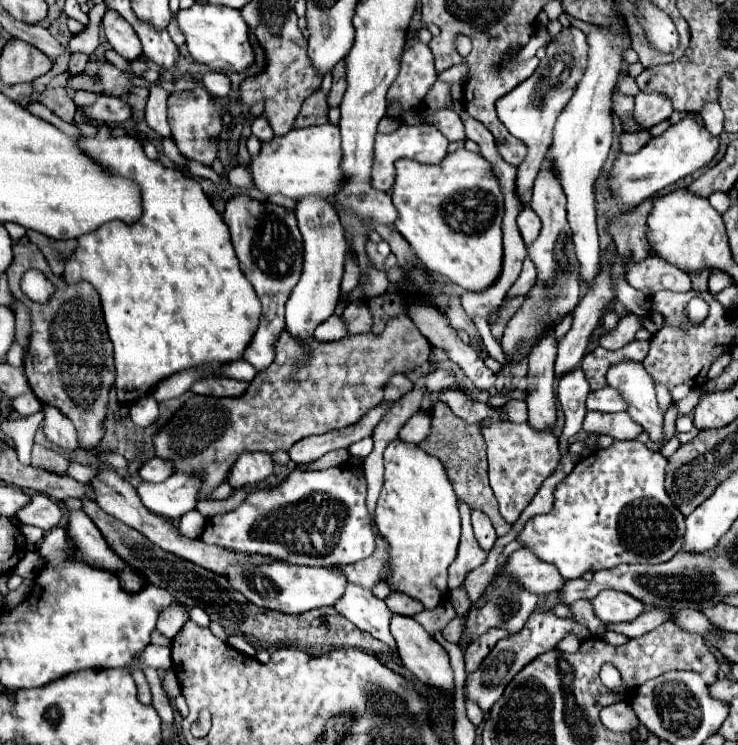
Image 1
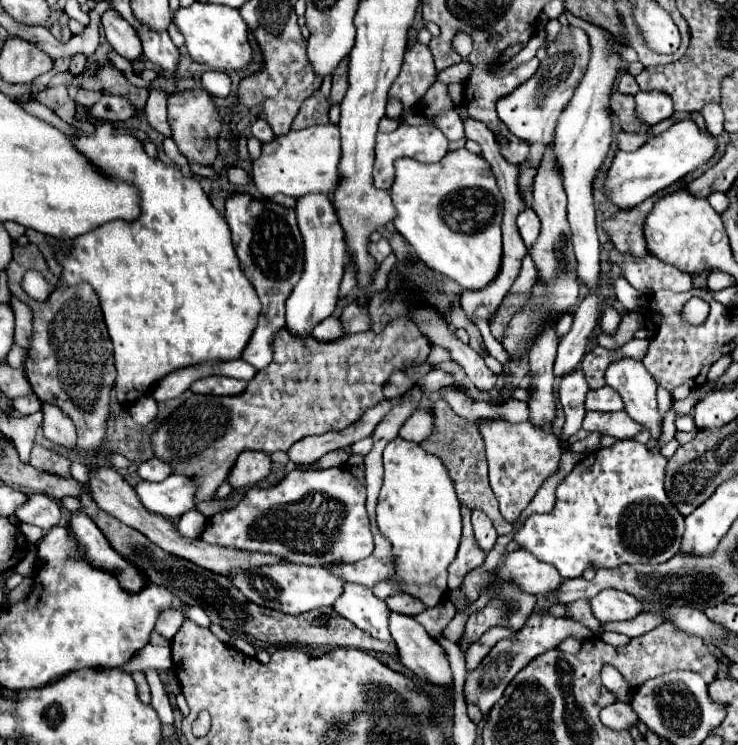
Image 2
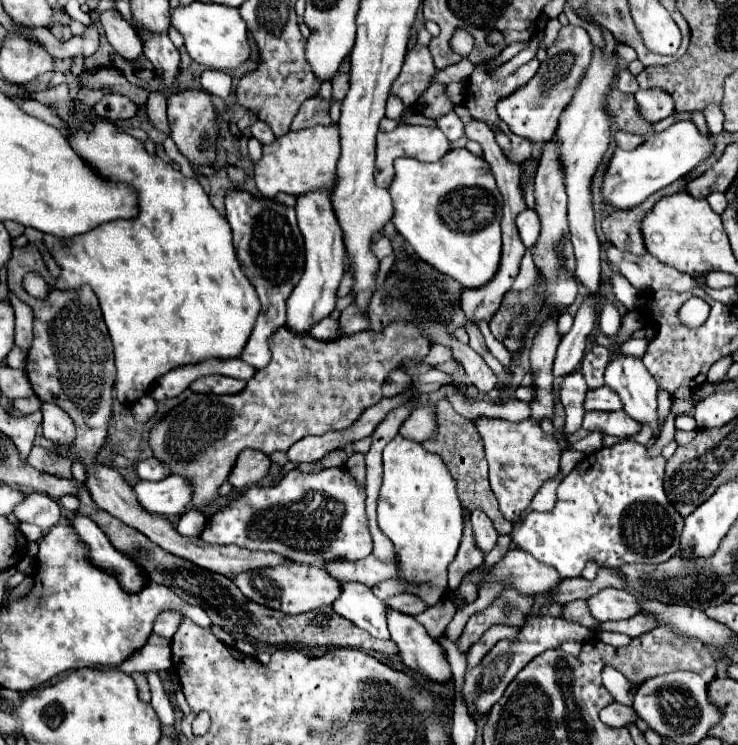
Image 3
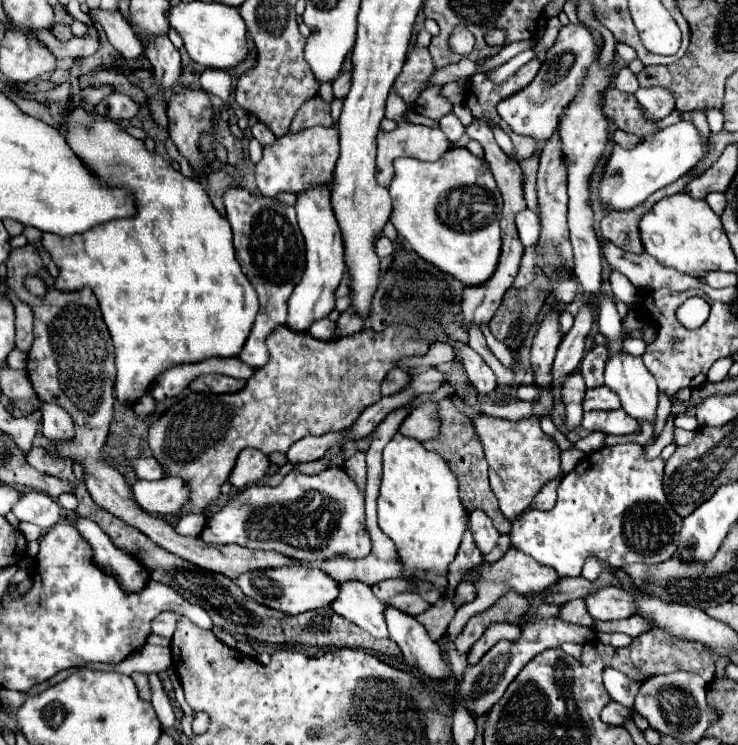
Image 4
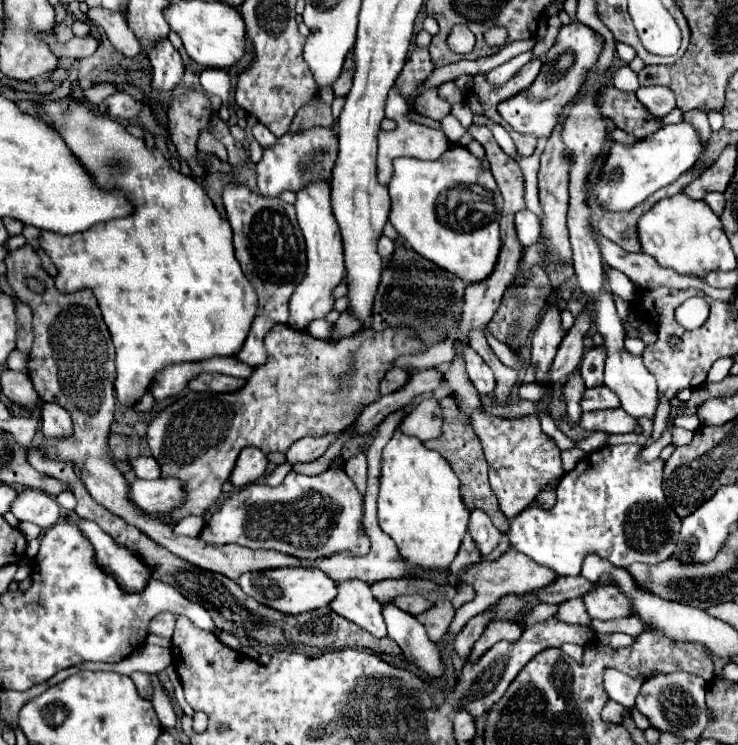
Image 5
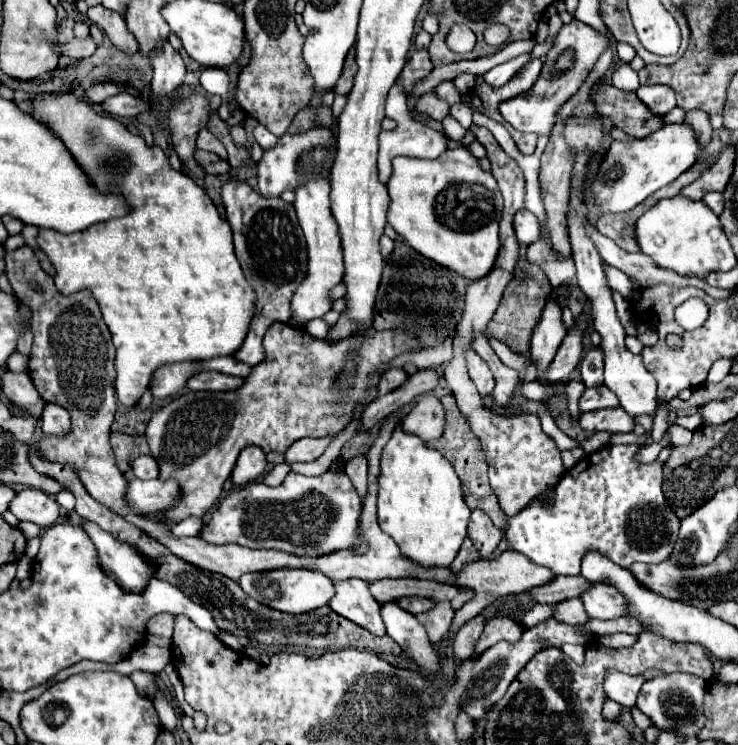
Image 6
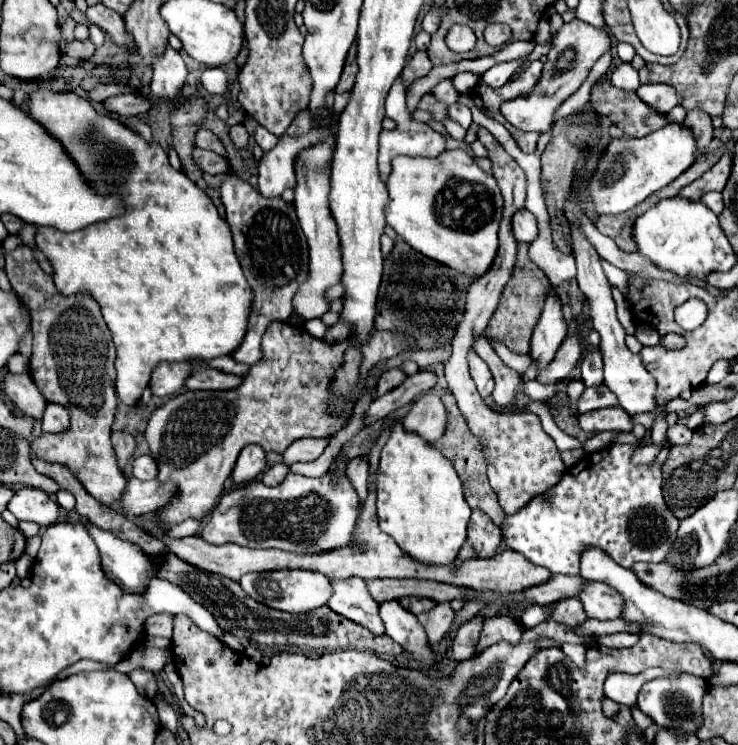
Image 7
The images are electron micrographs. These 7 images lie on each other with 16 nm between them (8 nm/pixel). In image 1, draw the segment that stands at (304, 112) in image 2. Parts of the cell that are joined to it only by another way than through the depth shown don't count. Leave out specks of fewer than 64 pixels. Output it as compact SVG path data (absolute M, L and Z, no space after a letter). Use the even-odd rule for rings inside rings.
M318 90L314 92L304 104L302 110L294 122L294 128L308 128L308 126L316 126L316 124L328 124L328 102L326 96Z

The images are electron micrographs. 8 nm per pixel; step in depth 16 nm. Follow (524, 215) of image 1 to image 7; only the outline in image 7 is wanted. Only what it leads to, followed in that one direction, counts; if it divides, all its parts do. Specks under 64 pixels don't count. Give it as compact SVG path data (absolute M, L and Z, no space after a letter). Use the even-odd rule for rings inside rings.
M526 208L518 210L512 216L512 232L514 238L520 242L532 242L538 236L538 226L536 226L536 218L532 212L528 212Z

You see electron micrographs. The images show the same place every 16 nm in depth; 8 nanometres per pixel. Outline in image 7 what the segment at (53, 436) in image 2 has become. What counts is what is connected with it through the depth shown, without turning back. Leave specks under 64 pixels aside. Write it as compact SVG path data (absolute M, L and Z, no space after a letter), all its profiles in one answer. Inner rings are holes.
M48 404L44 418L42 418L42 430L44 432L62 432L64 428L68 428L70 418L68 418L68 410L60 404Z

